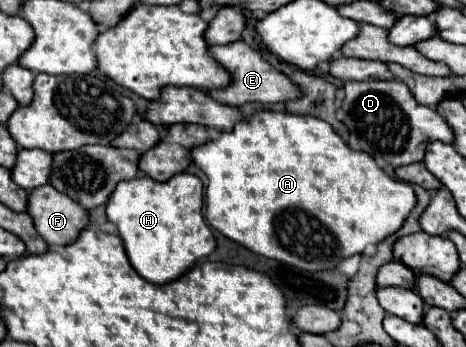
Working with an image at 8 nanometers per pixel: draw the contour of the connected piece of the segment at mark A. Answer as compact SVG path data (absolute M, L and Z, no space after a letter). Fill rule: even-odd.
M261 109L255 111L249 119L235 123L233 131L221 131L217 139L209 139L207 143L191 149L191 159L193 163L207 175L207 179L211 181L207 185L207 205L205 205L205 219L209 221L209 225L217 231L221 231L225 237L229 237L231 241L259 253L265 255L269 259L277 259L281 263L299 267L303 271L325 271L325 269L333 269L333 265L337 261L341 261L343 257L349 255L361 255L365 251L367 245L377 245L381 239L385 239L387 235L399 231L399 227L403 225L405 217L409 215L409 211L415 207L417 199L413 193L413 187L405 181L395 181L389 175L385 175L377 163L373 161L371 155L363 153L363 151L355 151L351 149L333 129L329 123L311 117L311 115L293 115L287 111L269 111L269 109Z

